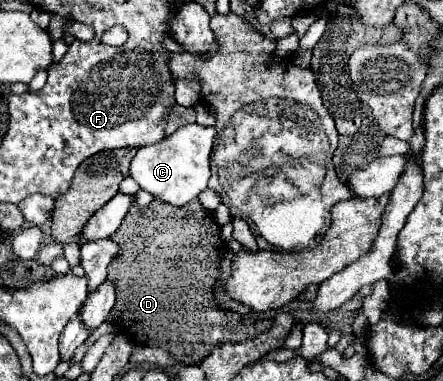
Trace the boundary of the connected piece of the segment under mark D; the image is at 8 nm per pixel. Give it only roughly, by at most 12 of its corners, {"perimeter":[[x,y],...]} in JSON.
{"perimeter":[[154,200],[112,238],[108,322],[200,364],[272,320],[218,300],[212,212]]}

